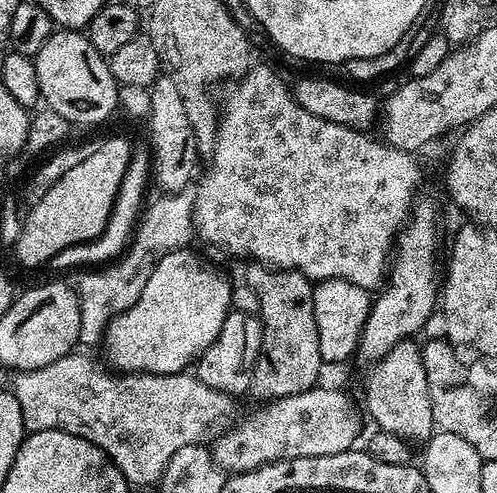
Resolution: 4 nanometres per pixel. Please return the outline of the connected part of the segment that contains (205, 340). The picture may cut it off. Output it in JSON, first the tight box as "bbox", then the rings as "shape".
{"bbox":[107,249,231,375],"shape":[[[176,249],[160,257],[147,287],[143,287],[143,295],[126,313],[110,321],[107,330],[110,370],[148,371],[155,375],[180,373],[211,347],[221,323],[231,312],[231,280],[215,266],[205,265],[204,259],[191,250]]]}

